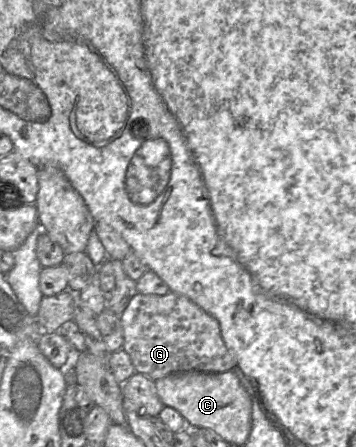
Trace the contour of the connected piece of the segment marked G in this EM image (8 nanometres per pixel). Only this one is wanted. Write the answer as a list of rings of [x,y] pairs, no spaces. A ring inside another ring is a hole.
[[[137,293],[120,315],[123,350],[130,356],[137,373],[156,382],[170,374],[198,371],[220,373],[237,367],[227,348],[219,322],[183,295]]]

